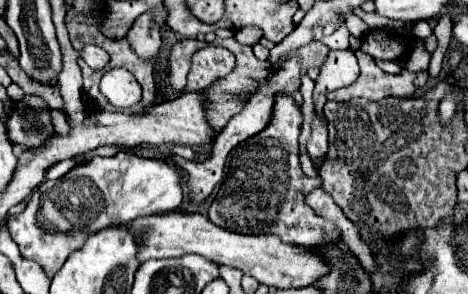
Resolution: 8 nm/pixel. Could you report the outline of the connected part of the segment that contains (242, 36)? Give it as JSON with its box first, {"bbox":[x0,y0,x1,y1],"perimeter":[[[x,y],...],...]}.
{"bbox":[236,27,262,45],"perimeter":[[[244,27],[240,31],[236,31],[236,39],[244,45],[256,45],[262,37],[262,31],[256,29],[256,27]]]}

